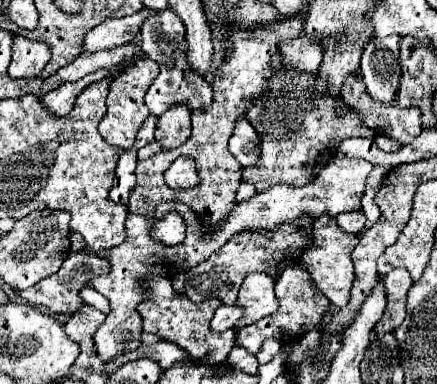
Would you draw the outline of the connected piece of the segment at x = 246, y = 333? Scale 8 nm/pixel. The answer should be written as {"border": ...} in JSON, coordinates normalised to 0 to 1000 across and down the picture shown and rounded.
{"border":[[[666,688],[643,708],[643,719],[629,734],[629,766],[638,776],[638,807],[629,818],[597,828],[593,839],[556,849],[556,854],[542,859],[542,896],[556,901],[574,922],[588,922],[597,911],[602,891],[620,885],[620,880],[643,891],[643,896],[684,885],[707,859],[716,859],[735,844],[739,818],[753,802],[753,781],[730,755],[721,755],[712,745],[712,719],[698,698],[689,698],[689,688]]]}

